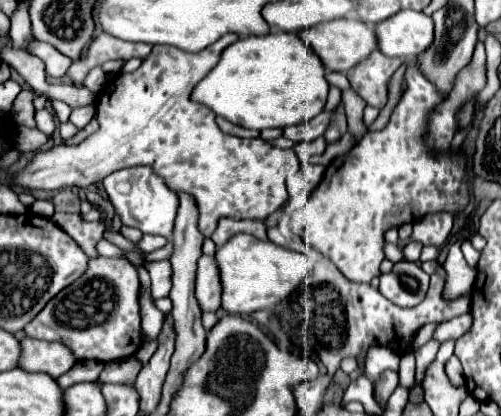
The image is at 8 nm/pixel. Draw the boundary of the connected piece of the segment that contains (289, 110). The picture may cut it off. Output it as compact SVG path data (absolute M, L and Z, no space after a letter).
M270 32L270 36L238 38L226 48L214 70L198 82L192 98L232 124L264 130L304 124L318 116L326 106L328 88L322 60L300 34Z

